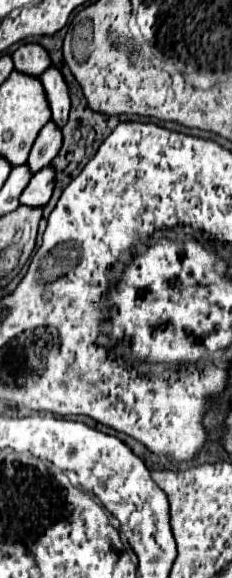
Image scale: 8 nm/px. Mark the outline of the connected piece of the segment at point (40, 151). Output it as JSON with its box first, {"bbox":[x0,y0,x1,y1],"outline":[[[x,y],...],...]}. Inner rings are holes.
{"bbox":[28,120,62,172],"outline":[[[50,120],[38,134],[34,146],[32,146],[32,152],[30,152],[30,158],[28,158],[28,166],[32,172],[48,166],[58,150],[62,148],[62,130],[56,126],[54,120]]]}

